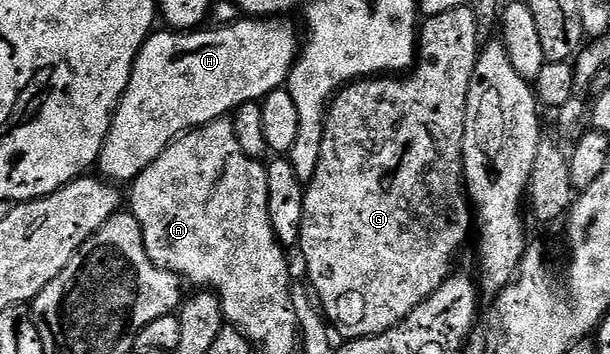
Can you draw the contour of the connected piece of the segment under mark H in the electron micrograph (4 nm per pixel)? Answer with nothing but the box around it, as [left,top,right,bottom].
[99,17,298,185]

